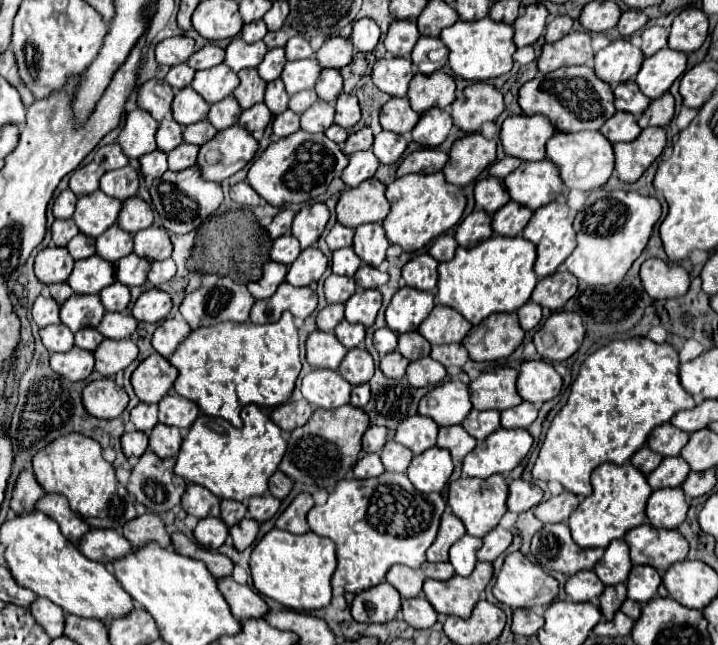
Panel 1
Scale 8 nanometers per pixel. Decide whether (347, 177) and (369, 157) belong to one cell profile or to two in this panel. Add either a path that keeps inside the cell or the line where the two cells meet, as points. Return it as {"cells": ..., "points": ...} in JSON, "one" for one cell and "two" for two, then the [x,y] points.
{"cells":"one","points":[[349,172]]}

